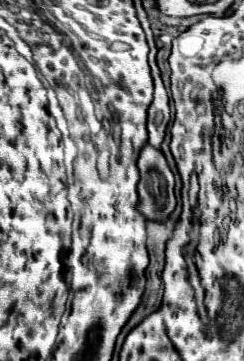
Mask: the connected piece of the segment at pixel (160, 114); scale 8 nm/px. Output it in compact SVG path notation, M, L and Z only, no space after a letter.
M153 33L147 35L147 43L149 43L149 67L151 67L151 75L153 75L153 83L155 83L155 99L149 107L149 117L147 117L147 131L149 131L149 145L161 149L163 137L165 137L165 129L169 123L169 97L167 91L163 87L161 75L159 75L159 67L155 63L155 55L157 55L157 47L153 41Z

